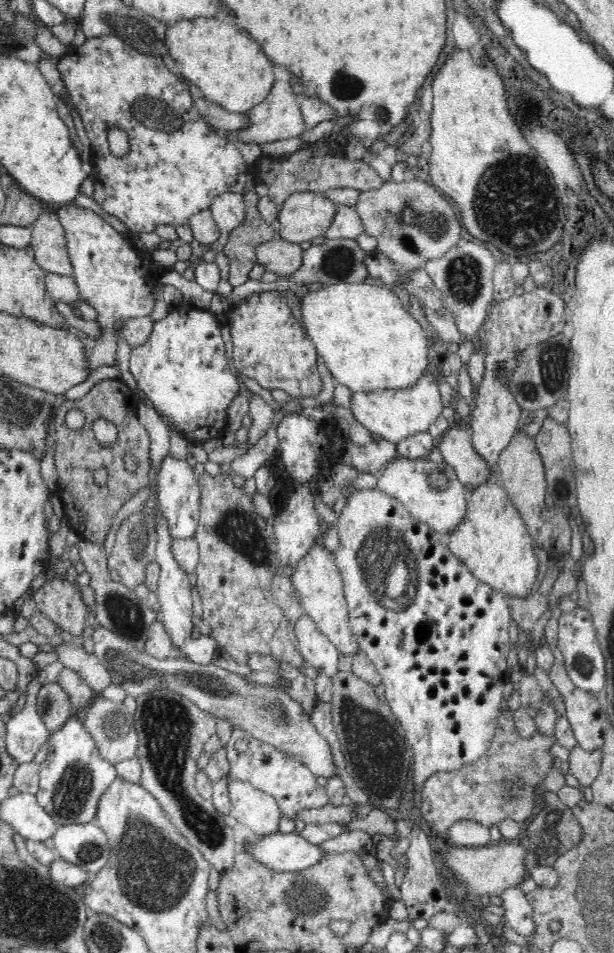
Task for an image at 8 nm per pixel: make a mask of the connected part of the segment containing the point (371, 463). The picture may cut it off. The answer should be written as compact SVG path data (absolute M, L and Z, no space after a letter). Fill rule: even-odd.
M384 439L370 441L364 446L353 444L348 440L343 449L341 463L357 468L358 474L367 472L370 475L379 476L389 462L398 458L396 445Z

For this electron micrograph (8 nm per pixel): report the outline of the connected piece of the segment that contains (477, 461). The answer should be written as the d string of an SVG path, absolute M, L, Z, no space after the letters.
M452 425L441 438L437 439L436 445L440 448L443 460L456 471L463 485L480 486L488 482L490 467L488 461L472 448L470 428L463 429Z

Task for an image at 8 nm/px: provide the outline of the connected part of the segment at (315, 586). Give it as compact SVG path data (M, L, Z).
M321 543L314 544L294 569L290 578L304 614L316 623L318 630L339 650L339 654L348 658L354 656L361 648L349 623L343 581L334 554Z

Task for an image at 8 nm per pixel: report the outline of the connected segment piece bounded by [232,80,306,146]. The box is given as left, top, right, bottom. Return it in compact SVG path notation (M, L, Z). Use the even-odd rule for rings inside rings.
M276 80L276 84L273 84L272 91L266 100L249 110L246 117L250 119L250 126L232 133L244 142L254 142L260 146L268 144L268 142L276 142L276 140L286 140L292 136L300 136L306 130L306 121L302 117L298 97L294 94L292 85L282 82L282 80Z

